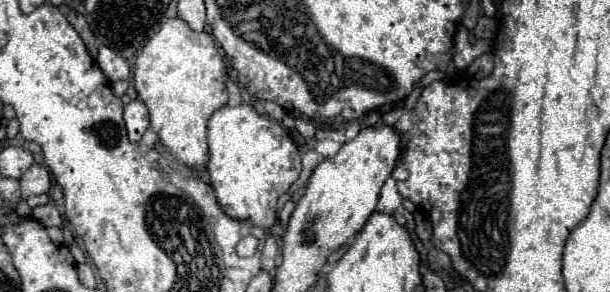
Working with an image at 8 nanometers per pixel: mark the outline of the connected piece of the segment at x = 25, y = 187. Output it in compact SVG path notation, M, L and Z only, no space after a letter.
M38 163L30 165L30 169L20 177L20 187L22 187L22 199L26 199L30 195L48 193L48 189L50 189L50 175L48 175L46 167L42 167Z

